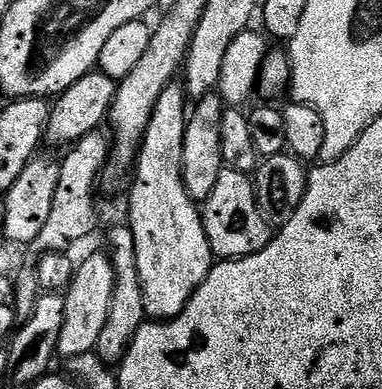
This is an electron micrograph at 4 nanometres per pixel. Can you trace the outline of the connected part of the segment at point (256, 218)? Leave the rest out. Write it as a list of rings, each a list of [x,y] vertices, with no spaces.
[[[221,170],[219,181],[215,181],[215,189],[211,189],[211,197],[207,197],[200,212],[207,241],[218,260],[242,259],[254,255],[267,249],[273,240],[275,231],[259,209],[254,180],[244,171]]]

